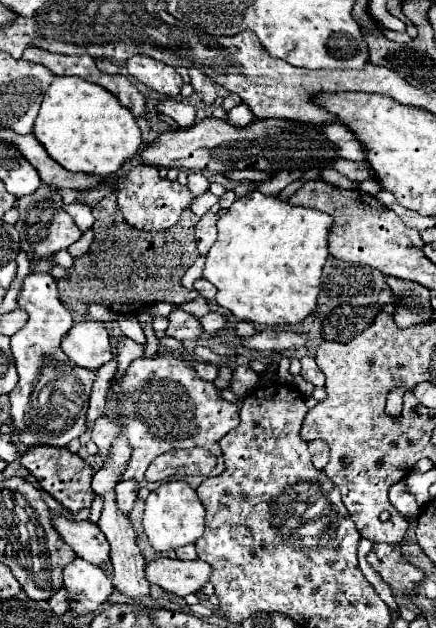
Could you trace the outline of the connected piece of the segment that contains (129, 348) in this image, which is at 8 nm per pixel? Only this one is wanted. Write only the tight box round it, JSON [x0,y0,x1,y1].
[117,338,145,376]

